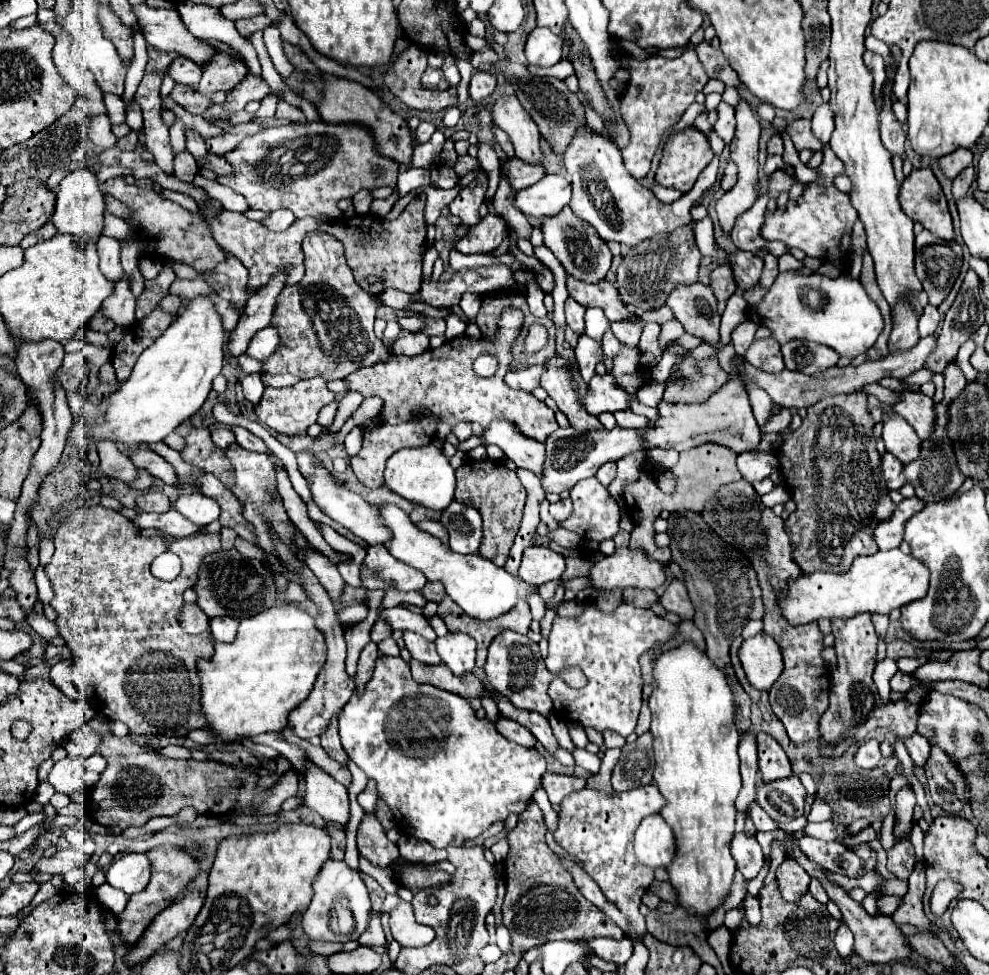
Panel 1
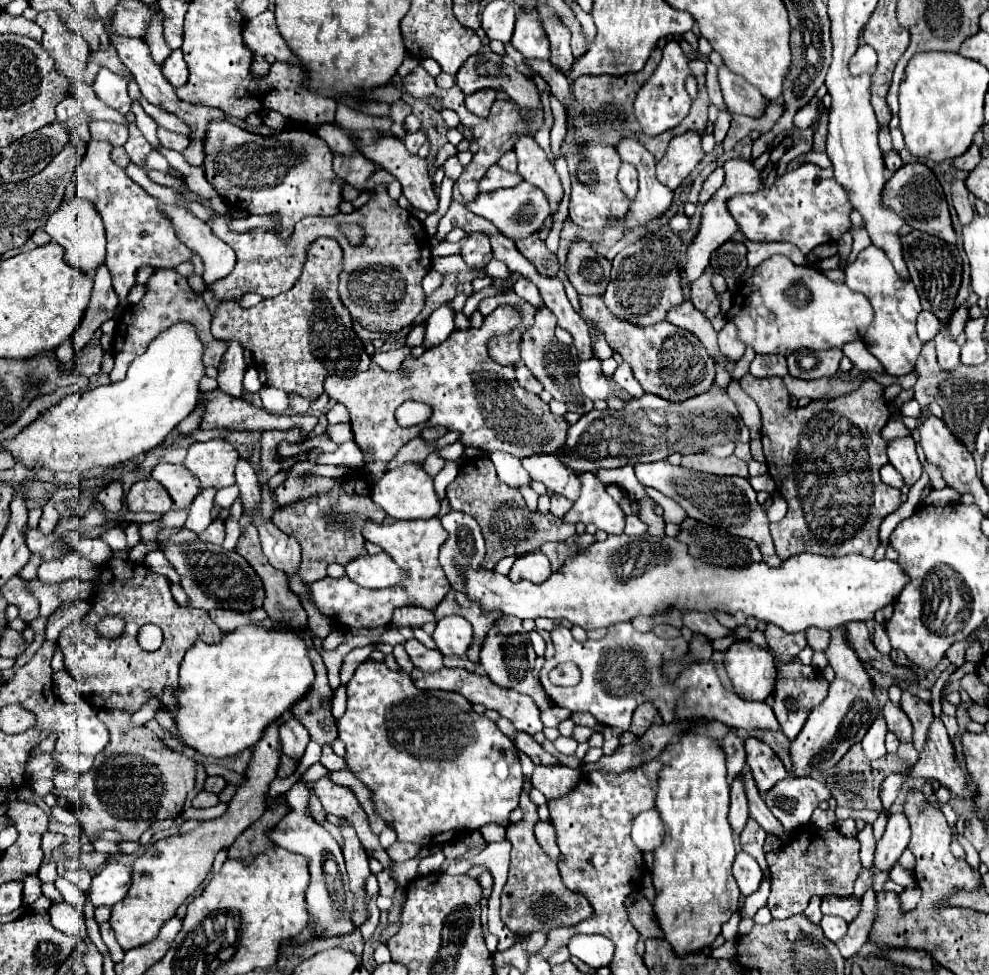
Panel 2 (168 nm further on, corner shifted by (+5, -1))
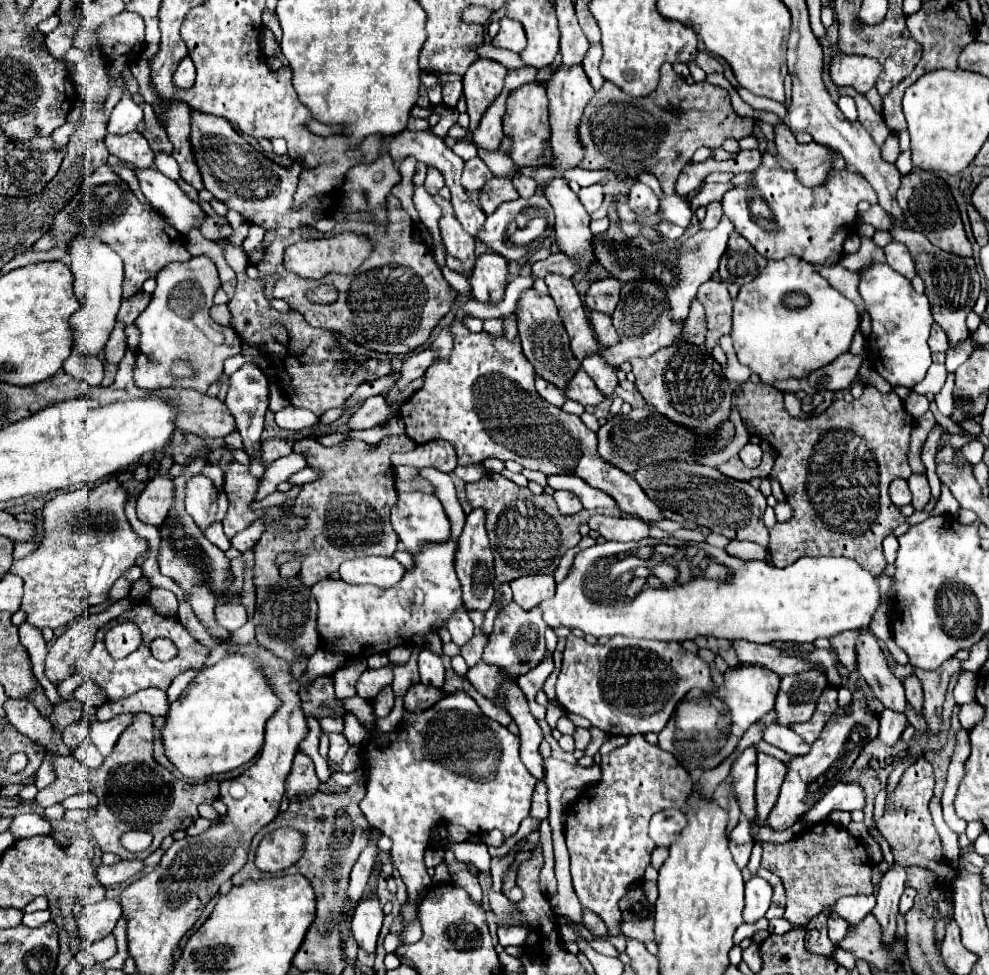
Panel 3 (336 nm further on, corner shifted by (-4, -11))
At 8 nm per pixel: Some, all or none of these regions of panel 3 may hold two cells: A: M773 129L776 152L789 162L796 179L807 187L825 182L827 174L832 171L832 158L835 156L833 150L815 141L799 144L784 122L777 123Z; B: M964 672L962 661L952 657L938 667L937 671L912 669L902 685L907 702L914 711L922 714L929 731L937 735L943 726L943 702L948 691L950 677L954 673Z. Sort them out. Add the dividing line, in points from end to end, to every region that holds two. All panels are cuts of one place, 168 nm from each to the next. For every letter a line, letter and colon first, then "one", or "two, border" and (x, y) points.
A: one
B: two, border (912, 672), (922, 686), (922, 713)

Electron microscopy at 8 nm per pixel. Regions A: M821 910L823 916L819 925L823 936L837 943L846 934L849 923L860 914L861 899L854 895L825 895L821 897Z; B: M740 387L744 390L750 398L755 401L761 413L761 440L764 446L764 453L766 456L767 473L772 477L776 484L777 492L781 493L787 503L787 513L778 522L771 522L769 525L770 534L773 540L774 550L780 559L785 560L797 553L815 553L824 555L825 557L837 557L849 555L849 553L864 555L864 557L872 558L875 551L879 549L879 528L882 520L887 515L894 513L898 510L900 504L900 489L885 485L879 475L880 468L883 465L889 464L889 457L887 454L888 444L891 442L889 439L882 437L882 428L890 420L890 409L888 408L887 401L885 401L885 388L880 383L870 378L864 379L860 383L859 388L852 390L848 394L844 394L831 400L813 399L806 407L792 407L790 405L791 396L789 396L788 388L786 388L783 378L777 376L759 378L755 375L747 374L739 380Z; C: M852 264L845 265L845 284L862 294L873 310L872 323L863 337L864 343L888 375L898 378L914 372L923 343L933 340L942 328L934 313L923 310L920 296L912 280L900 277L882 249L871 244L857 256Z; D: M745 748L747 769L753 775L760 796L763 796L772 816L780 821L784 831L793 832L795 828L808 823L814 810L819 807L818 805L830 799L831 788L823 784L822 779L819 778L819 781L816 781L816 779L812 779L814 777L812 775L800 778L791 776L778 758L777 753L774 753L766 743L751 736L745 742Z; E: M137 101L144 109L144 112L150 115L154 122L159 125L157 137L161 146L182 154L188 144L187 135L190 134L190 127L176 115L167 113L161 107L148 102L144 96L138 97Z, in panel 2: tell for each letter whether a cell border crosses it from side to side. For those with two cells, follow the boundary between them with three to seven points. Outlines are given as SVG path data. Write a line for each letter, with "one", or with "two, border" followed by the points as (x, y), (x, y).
A: two, border (823, 916), (825, 914), (839, 915), (848, 923)
B: one
C: two, border (922, 309), (916, 318), (916, 333), (918, 340), (922, 344)
D: two, border (789, 775), (781, 778), (762, 795)
E: two, border (159, 126), (181, 132), (186, 136)

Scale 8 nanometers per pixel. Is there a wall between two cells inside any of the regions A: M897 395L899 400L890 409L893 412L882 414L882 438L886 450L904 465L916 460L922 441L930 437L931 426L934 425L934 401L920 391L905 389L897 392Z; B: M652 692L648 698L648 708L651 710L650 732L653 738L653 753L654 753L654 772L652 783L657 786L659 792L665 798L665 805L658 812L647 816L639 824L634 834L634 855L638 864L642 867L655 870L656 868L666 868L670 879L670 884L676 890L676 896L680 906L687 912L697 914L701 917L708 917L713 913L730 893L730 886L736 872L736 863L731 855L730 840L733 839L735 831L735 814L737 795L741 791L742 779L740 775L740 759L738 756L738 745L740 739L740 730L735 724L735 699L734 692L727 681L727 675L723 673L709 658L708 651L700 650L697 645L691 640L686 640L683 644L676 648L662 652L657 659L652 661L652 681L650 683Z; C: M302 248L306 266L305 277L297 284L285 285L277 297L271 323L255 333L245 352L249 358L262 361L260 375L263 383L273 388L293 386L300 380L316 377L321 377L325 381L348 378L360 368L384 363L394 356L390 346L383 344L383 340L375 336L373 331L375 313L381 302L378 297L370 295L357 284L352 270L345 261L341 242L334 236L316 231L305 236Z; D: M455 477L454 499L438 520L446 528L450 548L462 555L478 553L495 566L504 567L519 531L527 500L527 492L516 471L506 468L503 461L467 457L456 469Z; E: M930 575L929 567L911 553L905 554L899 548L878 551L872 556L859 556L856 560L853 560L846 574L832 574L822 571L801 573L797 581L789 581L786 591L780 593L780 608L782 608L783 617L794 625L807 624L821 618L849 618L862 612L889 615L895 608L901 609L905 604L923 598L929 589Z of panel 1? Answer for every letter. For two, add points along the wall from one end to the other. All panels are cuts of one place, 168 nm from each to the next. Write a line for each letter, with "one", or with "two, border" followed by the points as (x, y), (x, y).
A: two, border (892, 412), (900, 415), (921, 441)
B: two, border (658, 813), (672, 829), (675, 840), (675, 851), (671, 863), (666, 869)
C: two, border (271, 323), (274, 323), (279, 328), (279, 343), (269, 357), (262, 361)
D: two, border (454, 500), (472, 506), (481, 517), (481, 539), (477, 549), (478, 552)
E: one

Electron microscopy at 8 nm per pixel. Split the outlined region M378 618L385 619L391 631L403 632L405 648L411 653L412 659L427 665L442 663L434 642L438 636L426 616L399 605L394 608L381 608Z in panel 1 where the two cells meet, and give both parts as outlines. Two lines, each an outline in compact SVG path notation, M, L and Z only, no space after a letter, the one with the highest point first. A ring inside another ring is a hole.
M400 605L394 608L381 608L378 613L378 618L385 619L385 622L387 622L387 625L389 625L393 632L412 631L431 641L438 638L435 630L429 625L426 616L411 612L408 609L406 610Z
M412 631L403 632L402 637L405 643L405 648L411 653L412 659L427 665L442 663L434 641L424 638Z

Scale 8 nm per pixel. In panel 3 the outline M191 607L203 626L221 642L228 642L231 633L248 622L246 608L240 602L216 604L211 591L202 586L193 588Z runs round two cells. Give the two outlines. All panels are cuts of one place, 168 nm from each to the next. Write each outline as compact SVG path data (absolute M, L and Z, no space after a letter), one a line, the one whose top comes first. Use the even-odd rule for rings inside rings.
M202 586L193 588L191 607L193 607L193 611L195 611L199 620L202 621L203 626L205 626L215 638L218 638L221 642L228 642L231 634L216 622L214 617L216 599L211 591L208 591Z
M226 602L216 604L214 617L220 627L229 633L237 631L248 622L246 608L240 602Z

